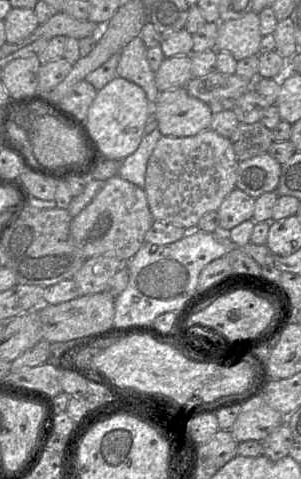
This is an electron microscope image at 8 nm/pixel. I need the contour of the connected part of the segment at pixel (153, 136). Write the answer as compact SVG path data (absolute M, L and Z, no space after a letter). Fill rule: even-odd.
M158 128L144 135L137 150L121 161L117 175L144 189L147 163L161 137Z

